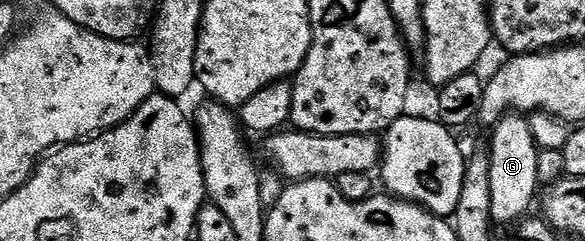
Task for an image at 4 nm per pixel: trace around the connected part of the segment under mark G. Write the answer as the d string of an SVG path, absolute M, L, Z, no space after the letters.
M505 116L491 127L492 143L486 147L490 160L490 208L493 223L519 223L520 219L533 209L538 198L538 187L541 185L538 176L538 156L534 136L531 134L529 119L524 116Z

